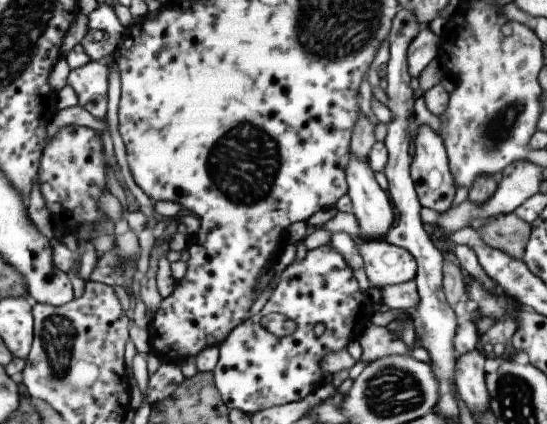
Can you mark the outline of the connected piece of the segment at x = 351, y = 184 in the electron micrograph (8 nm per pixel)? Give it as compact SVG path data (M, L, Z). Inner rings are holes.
M351 155L346 167L346 181L347 194L352 200L352 213L356 217L361 235L364 235L368 242L382 242L382 237L386 237L386 233L396 223L396 209L391 203L389 194L376 182L374 172L370 169L368 162L360 161L354 155Z

